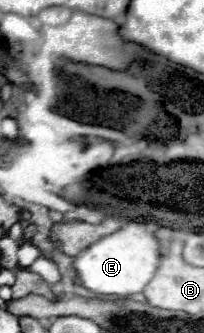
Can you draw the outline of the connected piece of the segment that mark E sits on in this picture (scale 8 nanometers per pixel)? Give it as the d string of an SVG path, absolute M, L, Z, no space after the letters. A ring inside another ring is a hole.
M129 223L117 233L97 241L73 259L73 281L97 295L129 297L141 293L145 289L145 283L149 283L149 279L153 277L153 271L157 271L159 243L153 233L155 223Z

